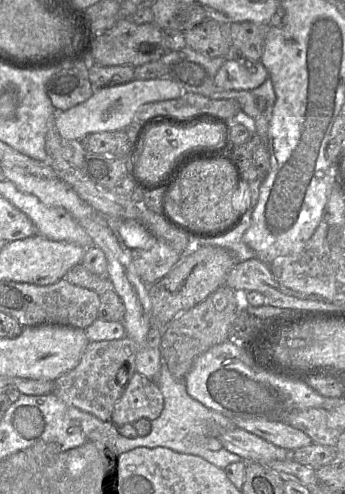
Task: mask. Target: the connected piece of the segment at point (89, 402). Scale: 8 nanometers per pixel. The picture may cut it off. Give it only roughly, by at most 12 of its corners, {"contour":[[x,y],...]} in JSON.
{"contour":[[125,336],[90,342],[51,394],[111,421],[136,373]]}

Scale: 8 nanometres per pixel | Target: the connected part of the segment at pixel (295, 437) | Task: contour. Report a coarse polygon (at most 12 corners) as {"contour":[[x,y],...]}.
{"contour":[[228,417],[212,419],[239,427],[289,451],[313,443],[284,422]]}

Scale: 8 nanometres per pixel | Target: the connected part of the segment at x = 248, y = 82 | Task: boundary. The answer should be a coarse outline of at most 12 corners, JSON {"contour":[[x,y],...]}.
{"contour":[[226,58],[220,88],[251,91],[269,78],[261,62]]}

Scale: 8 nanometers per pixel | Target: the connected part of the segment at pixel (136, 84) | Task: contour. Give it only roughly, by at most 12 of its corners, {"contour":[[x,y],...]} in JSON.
{"contour":[[166,78],[96,88],[53,123],[63,140],[125,130],[144,104],[182,96]]}

